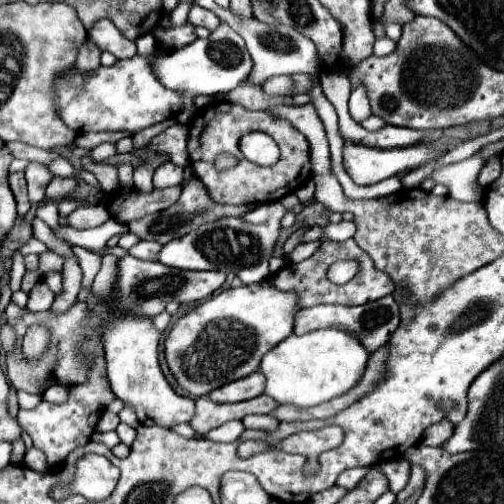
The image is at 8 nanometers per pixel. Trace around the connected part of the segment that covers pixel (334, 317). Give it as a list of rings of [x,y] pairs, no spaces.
[[[384,296],[380,300],[362,304],[362,306],[340,306],[340,304],[328,304],[328,306],[312,306],[312,308],[302,308],[298,310],[294,318],[294,334],[306,334],[312,330],[320,328],[340,328],[352,334],[362,342],[362,346],[368,352],[376,352],[380,346],[384,346],[392,332],[400,324],[400,308],[392,296]]]

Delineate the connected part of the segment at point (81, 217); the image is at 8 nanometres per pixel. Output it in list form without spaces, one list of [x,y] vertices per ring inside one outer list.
[[[94,204],[94,206],[82,206],[76,208],[70,216],[68,216],[68,226],[84,230],[84,228],[96,228],[100,224],[104,224],[106,220],[110,220],[110,212],[106,210],[104,204]]]

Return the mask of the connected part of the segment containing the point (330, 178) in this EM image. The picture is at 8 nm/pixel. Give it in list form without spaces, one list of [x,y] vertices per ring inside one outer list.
[[[312,104],[306,106],[282,106],[282,108],[270,108],[268,112],[286,118],[288,122],[292,122],[310,142],[310,162],[312,162],[312,174],[314,174],[314,182],[316,182],[316,200],[324,202],[326,208],[331,212],[352,212],[354,214],[354,224],[356,224],[356,234],[354,240],[356,244],[370,254],[370,258],[374,260],[376,268],[382,272],[388,272],[388,276],[396,282],[406,286],[412,296],[420,302],[434,298],[436,294],[440,294],[442,290],[446,290],[446,286],[450,286],[450,282],[456,282],[458,278],[462,278],[462,274],[470,274],[476,268],[490,264],[494,258],[488,258],[488,250],[492,248],[490,240],[494,238],[494,228],[488,222],[486,210],[482,202],[460,202],[454,200],[452,196],[434,196],[422,188],[402,188],[396,194],[384,196],[384,198],[376,198],[376,200],[348,200],[344,198],[344,192],[340,182],[336,180],[336,176],[332,174],[332,160],[330,160],[330,150],[328,150],[328,140],[326,140],[326,132],[324,126],[314,110]]]

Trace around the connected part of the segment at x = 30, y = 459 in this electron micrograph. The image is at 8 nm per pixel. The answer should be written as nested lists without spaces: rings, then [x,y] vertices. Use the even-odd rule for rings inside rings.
[[[32,446],[30,450],[26,450],[24,464],[26,464],[28,468],[32,468],[32,470],[48,470],[48,464],[46,464],[46,456],[44,456],[44,452],[38,450],[38,448],[34,448],[34,446]]]

